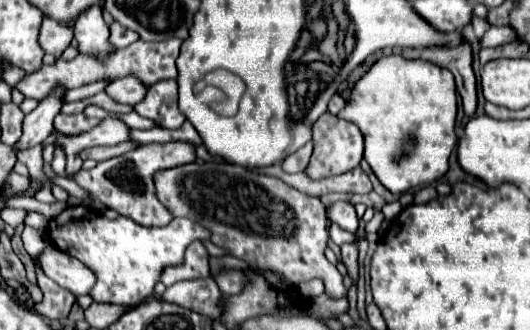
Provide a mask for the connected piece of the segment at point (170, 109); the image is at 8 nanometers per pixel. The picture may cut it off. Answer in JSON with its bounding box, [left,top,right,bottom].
[134,79,186,129]

